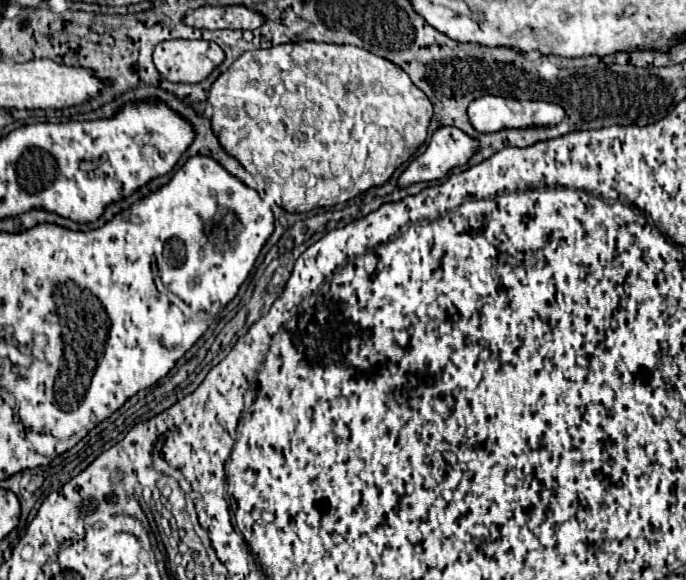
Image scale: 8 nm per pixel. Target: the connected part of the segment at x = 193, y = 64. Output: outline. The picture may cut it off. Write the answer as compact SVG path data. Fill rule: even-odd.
M205 39L161 41L153 51L153 63L161 77L175 83L201 83L223 61L223 49Z

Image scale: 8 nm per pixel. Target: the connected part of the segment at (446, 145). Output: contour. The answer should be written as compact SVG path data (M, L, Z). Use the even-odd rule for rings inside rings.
M439 127L425 153L415 157L409 167L399 175L397 189L413 183L429 183L443 179L453 167L465 165L479 151L479 141L465 135L457 127Z

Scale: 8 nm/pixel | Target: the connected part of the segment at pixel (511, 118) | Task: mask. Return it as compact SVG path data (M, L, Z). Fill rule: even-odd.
M485 95L475 99L469 105L469 121L471 125L481 131L481 133L493 133L505 127L511 129L523 129L523 127L551 127L557 125L565 117L565 109L557 103L547 103L547 101L519 101L519 99L505 99L505 97L495 97L495 95Z

